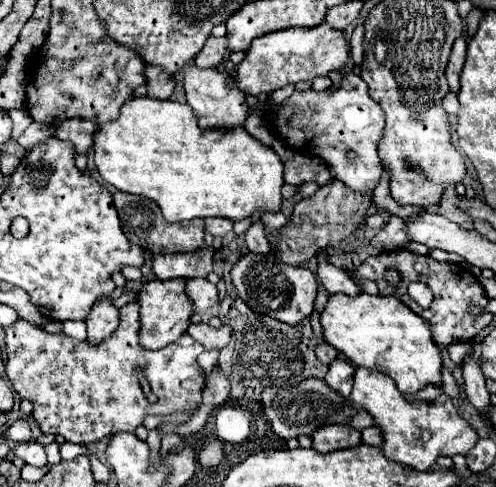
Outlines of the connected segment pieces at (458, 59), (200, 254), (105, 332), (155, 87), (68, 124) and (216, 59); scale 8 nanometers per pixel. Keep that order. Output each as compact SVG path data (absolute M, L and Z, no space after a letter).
M460 37L460 39L456 39L456 43L452 47L452 55L450 55L450 61L448 61L448 67L446 67L446 79L450 83L452 93L460 91L460 81L458 79L460 79L464 61L466 61L466 39Z
M205 233L206 247L194 251L190 255L154 255L152 271L158 279L190 279L190 277L206 277L212 271L212 243L214 237Z
M104 299L104 303L96 303L96 307L92 307L92 315L88 315L86 319L86 327L90 343L102 343L116 331L118 309L112 305L110 299Z
M146 65L144 75L146 75L146 85L148 85L148 97L168 99L172 95L172 89L176 83L174 77L166 75L164 71L160 71L160 67L152 67L152 65Z
M68 119L56 127L55 136L72 141L78 153L86 153L92 147L98 129L98 123L92 123L88 119Z
M208 37L204 49L194 57L198 67L216 67L226 55L226 37Z

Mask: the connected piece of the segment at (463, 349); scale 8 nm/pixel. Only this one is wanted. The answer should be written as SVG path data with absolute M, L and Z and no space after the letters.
M459 342L448 346L447 348L451 360L458 366L461 366L463 360L472 350L470 342Z

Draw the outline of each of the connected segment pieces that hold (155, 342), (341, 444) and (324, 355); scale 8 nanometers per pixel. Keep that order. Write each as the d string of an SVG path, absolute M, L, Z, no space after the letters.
M148 281L138 293L140 305L140 345L144 349L162 349L186 333L190 325L192 301L184 293L186 281Z
M324 425L312 433L312 447L318 453L332 453L360 445L360 433L350 425Z
M320 343L320 345L316 345L314 347L314 353L316 353L316 357L322 361L322 363L332 363L336 357L338 357L338 351L332 347L332 345L328 345L328 343Z

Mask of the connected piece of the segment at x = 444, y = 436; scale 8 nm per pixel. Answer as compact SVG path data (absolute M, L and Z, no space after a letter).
M356 367L350 399L354 405L366 409L374 419L376 427L382 431L382 451L386 459L408 465L416 471L428 471L440 455L466 455L480 439L472 425L458 415L452 399L446 393L442 393L430 403L406 401L404 395L398 391L396 383L378 369Z

